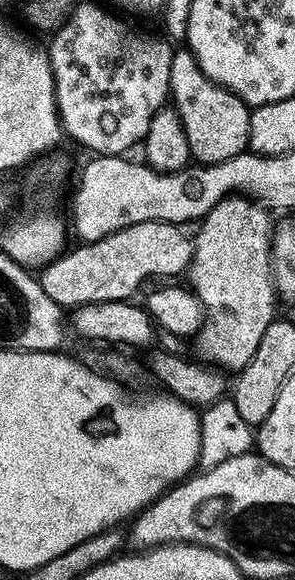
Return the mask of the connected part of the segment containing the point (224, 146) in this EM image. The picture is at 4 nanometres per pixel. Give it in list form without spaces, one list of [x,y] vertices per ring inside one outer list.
[[[188,50],[174,51],[169,94],[172,107],[176,109],[186,132],[191,157],[198,165],[218,164],[248,149],[250,105],[244,104],[234,92],[203,74],[199,62]]]

